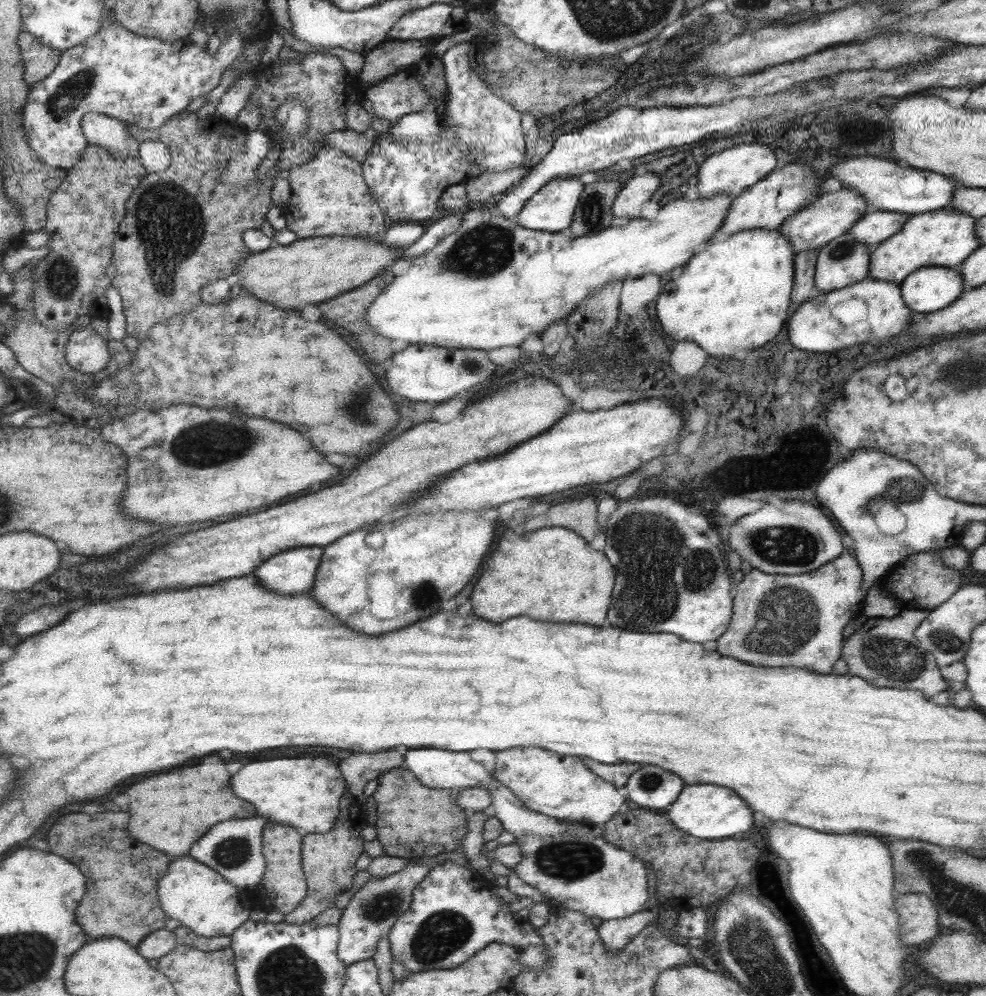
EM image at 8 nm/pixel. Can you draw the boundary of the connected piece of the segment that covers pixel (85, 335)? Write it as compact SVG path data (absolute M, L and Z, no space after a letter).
M91 323L78 328L66 348L68 363L81 373L97 374L109 366L108 339L93 331Z

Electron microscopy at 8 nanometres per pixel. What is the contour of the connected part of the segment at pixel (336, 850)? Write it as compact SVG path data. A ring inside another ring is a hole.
M342 796L340 800L341 812L339 812L337 823L334 827L323 834L303 833L302 839L302 871L306 877L306 897L298 904L298 907L284 915L283 922L301 926L310 922L320 912L334 906L335 898L347 892L350 888L355 888L355 880L359 874L359 856L363 856L362 826L356 824L356 820L351 820L352 808L355 806L357 818L363 818L363 808L357 803L353 796Z

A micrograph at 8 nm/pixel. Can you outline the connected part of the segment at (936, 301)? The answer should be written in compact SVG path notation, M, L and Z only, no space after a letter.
M924 267L898 286L911 312L930 313L948 307L962 295L963 276L957 268Z

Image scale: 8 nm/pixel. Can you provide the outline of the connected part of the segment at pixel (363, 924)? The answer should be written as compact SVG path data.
M413 859L408 861L405 868L397 872L371 879L371 882L361 886L349 898L347 905L340 910L340 917L336 924L338 928L337 955L345 964L350 965L372 958L380 938L398 922L404 912L410 909L411 893L415 892L415 888L422 882L429 869L430 866L418 864L416 859Z

